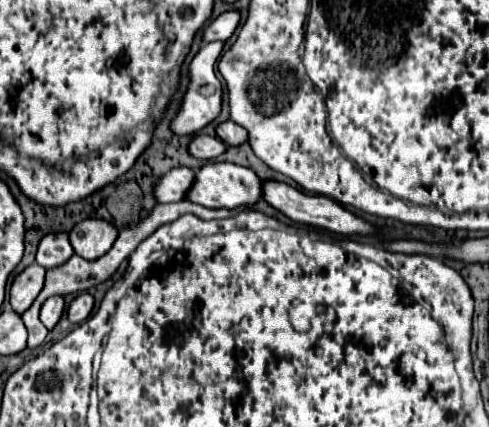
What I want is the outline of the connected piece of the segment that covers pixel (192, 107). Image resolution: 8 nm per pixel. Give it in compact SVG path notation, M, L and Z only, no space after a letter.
M214 41L214 43L206 43L190 61L190 69L188 69L188 89L182 97L182 103L178 107L176 117L172 119L170 127L172 131L176 131L176 135L190 135L196 133L198 129L202 129L206 123L210 123L212 119L218 117L220 113L220 103L222 103L222 85L214 75L214 65L222 53L222 41Z

